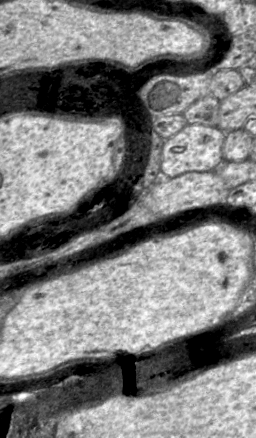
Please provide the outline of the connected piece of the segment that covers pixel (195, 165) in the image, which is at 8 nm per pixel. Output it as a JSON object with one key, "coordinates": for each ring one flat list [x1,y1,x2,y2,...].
{"coordinates":[[187,124,182,130,164,141,161,172,175,178,187,172,216,171,223,164,222,146,226,133,217,127]]}

